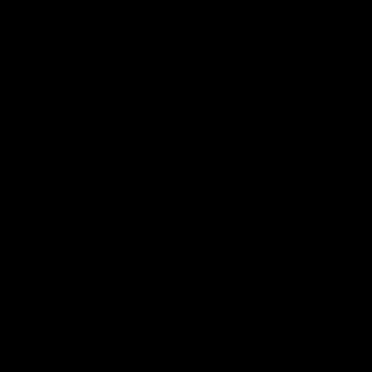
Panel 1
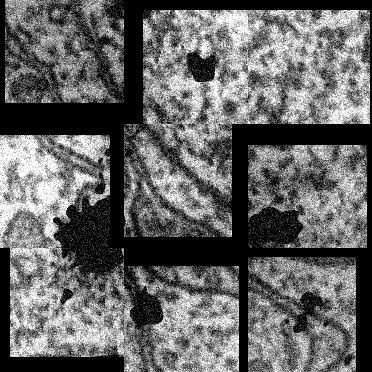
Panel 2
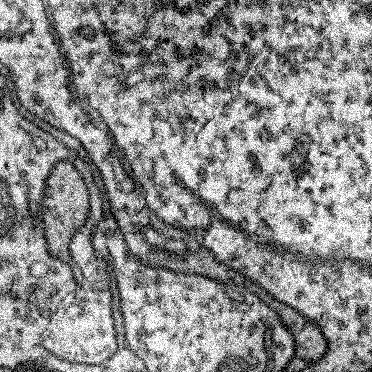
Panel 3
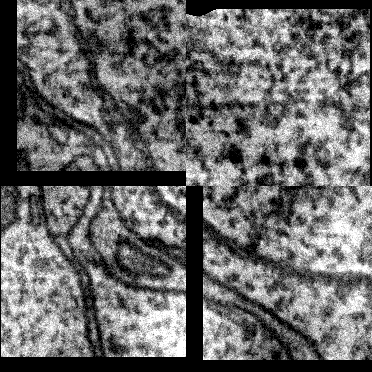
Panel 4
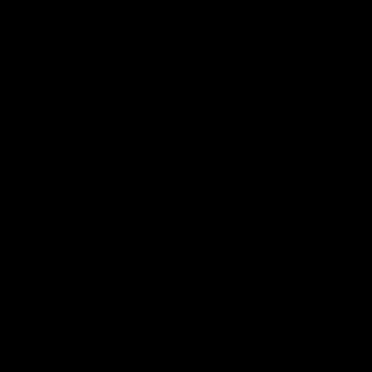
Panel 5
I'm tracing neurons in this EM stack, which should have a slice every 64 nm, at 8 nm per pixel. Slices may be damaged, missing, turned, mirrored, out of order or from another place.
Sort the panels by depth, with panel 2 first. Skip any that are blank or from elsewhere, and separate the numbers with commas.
2, 3, 4

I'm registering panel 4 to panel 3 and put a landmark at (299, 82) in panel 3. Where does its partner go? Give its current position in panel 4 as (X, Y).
(272, 123)

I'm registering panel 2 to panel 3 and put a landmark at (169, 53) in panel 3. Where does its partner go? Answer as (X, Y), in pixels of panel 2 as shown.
(223, 36)

